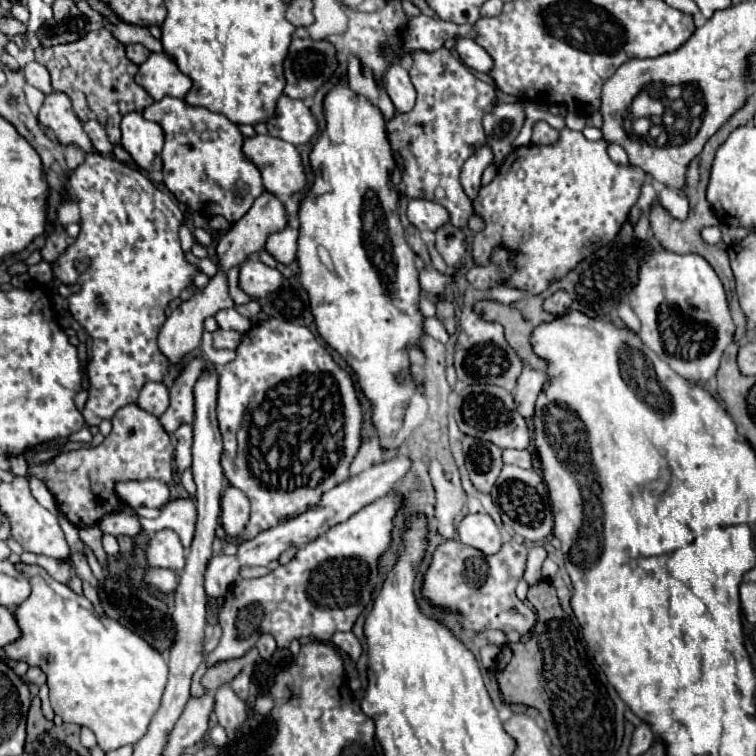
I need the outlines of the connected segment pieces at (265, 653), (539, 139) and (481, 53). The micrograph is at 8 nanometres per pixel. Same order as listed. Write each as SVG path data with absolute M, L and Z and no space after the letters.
M260 634L260 638L256 640L256 648L262 658L270 658L272 652L276 650L276 640L270 634Z
M536 122L532 128L532 144L554 144L558 140L558 132L546 124L546 122Z
M458 38L456 40L456 52L462 58L462 62L478 72L490 72L492 68L492 58L488 56L488 52L478 46L474 40L470 38Z

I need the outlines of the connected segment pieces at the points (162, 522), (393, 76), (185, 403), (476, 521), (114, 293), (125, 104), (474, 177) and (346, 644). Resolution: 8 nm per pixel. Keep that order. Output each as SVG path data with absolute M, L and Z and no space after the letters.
M176 498L176 500L170 500L162 508L160 516L155 519L141 517L128 504L123 504L120 512L136 514L147 537L151 537L152 534L160 532L164 528L170 528L170 530L174 530L180 536L180 540L182 540L182 544L184 544L186 550L192 544L194 526L196 526L196 504L194 504L194 498Z
M392 64L386 72L386 92L396 108L396 112L408 112L414 106L416 90L410 82L408 72L400 64Z
M194 358L182 374L176 378L174 386L170 388L170 406L168 410L158 418L162 428L168 434L174 434L180 424L190 424L194 420L194 384L200 378L202 370L212 366L204 358Z
M468 514L458 526L458 538L462 544L478 548L486 556L502 548L500 528L488 514Z
M92 152L70 174L64 192L80 208L80 234L52 270L58 282L78 290L68 296L68 308L82 326L78 338L92 338L90 392L82 412L92 426L92 416L110 420L118 408L136 402L146 382L164 380L168 360L160 354L156 336L166 320L166 306L194 282L198 266L188 264L180 248L180 208L144 172Z
M108 28L88 32L84 38L72 44L60 44L50 48L36 48L36 62L42 64L52 76L52 88L64 92L74 106L76 116L82 122L98 120L106 130L112 144L120 140L120 120L128 112L144 112L154 100L134 82L138 66L126 58L124 44L118 42Z
M488 146L480 148L474 156L470 156L464 166L462 166L462 174L460 174L460 184L464 188L464 192L468 194L470 200L476 198L478 190L480 190L480 178L484 168L494 160L492 150L488 150Z
M336 632L332 638L332 644L342 652L346 652L352 660L358 660L362 654L362 644L352 632Z

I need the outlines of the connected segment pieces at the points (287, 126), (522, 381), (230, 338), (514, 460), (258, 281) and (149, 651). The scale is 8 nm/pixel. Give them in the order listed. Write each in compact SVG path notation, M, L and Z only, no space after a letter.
M282 96L276 106L276 116L268 122L270 136L290 144L306 144L318 132L318 120L302 100Z
M524 366L522 374L518 378L516 392L514 392L514 402L518 406L518 412L524 418L532 418L536 398L546 380L548 380L548 374L544 370L532 370L530 366Z
M222 328L212 332L212 336L214 336L214 348L226 348L226 350L236 350L242 338L242 334L234 330L222 330Z
M504 450L504 464L516 464L520 468L532 468L532 456L528 450Z
M258 256L248 258L240 266L240 288L250 298L264 298L282 286L284 278L276 268L270 268L258 260Z
M36 564L18 568L28 576L32 592L14 608L20 638L2 648L4 656L38 666L46 674L54 712L64 722L90 728L102 750L136 744L146 734L166 686L168 666L162 654L136 632L98 614L88 598L74 594L44 568Z

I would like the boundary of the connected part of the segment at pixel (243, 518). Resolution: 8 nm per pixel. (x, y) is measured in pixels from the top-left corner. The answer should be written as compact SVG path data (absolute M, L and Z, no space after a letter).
M224 484L222 492L222 514L220 522L226 528L230 538L240 538L246 522L250 518L250 502L242 490Z

